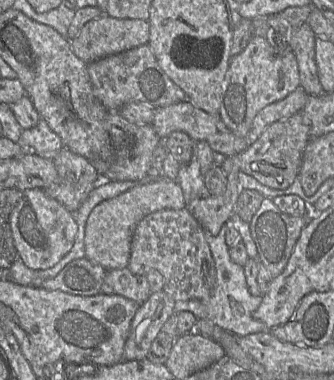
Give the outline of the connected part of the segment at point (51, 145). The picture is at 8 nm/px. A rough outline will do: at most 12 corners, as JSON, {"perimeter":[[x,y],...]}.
{"perimeter":[[40,117],[24,129],[19,143],[43,158],[54,159],[61,138]]}

